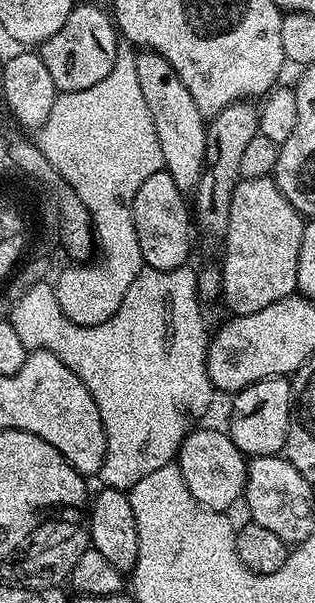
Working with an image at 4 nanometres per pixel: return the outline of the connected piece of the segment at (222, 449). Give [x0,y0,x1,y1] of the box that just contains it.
[177,429,247,512]

